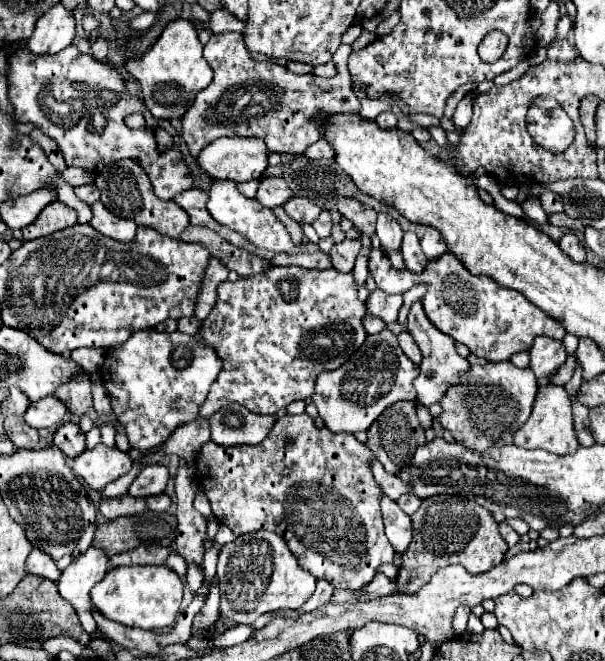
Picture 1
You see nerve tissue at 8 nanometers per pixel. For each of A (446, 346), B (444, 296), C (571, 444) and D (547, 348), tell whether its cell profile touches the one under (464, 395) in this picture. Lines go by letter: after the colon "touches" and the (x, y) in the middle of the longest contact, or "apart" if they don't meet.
A: touches (454, 384)
B: touches (498, 361)
C: touches (529, 415)
D: touches (534, 374)

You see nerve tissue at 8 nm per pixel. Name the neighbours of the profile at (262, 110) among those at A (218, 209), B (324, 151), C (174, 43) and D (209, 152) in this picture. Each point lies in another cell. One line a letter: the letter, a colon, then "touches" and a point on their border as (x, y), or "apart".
A: apart
B: touches (311, 145)
C: touches (204, 87)
D: touches (234, 138)

